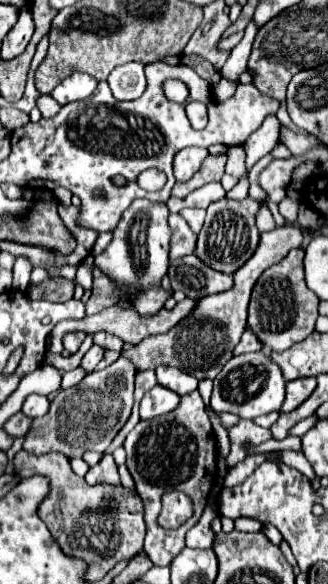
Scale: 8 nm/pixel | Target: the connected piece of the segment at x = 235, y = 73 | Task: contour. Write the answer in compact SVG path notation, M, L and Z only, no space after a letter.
M249 22L247 28L245 28L245 36L243 40L231 50L225 66L221 68L221 76L229 78L229 80L239 80L239 76L245 72L247 68L247 58L249 58L249 52L251 52L251 44L255 40L255 34L257 34L257 24Z

